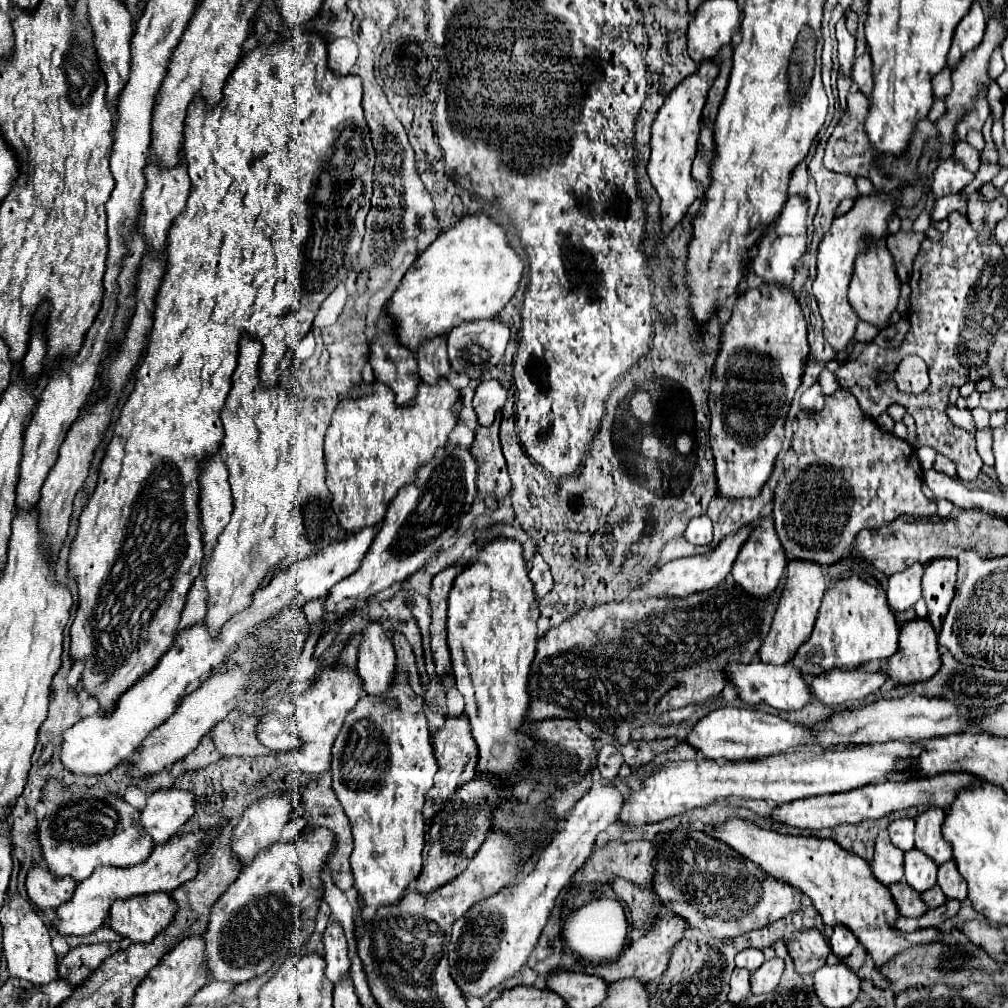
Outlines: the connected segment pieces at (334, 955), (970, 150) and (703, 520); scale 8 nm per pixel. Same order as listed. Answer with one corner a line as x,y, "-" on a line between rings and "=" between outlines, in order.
329,922
323,934
325,944
325,974
331,982
341,980
349,972
349,956
347,956
347,942
343,934
343,926
339,922
=
957,142
957,144
955,144
955,152
953,152
953,156
955,156
955,160
961,162
969,172
977,174
981,154
979,154
971,144
967,144
967,142
=
709,516
691,518
691,522
685,530
687,542
691,542
691,544
709,544
711,536
713,536
713,526
711,526

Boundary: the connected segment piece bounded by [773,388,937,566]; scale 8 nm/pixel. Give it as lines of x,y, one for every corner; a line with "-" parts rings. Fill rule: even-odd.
849,388
837,390
825,398
821,412
801,410
797,414
797,430
793,432
793,450
799,460
785,472
785,478
775,490
775,530
783,548
799,560
813,560
821,566
829,566
843,556
849,556
857,534
863,528
879,528
881,524
895,520
901,514
909,516
935,516
937,502
929,500
923,490
923,468
917,458
917,450
877,426
859,408
857,398

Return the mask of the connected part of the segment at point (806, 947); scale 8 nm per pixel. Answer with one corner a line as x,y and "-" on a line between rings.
817,928
793,932
793,936
787,936
787,946
799,974
813,974
827,964
827,958
831,954
827,936

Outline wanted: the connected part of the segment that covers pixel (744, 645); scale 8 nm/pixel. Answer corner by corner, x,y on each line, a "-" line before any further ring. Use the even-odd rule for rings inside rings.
723,582
719,588
695,592
689,594
687,598
677,598
677,596
661,596
647,600
627,598
623,602
609,602
589,610
581,610
563,624
551,628
537,642
537,654
529,678
529,692
531,692
529,720
535,722
545,718
571,718
571,720
589,720
597,728
603,728
605,722
607,726
635,722
645,714
653,712
653,708
655,714
663,714
689,704
703,704
707,698
717,696
727,684
723,666
729,660
751,662
753,652
759,650
765,634
769,632
777,608
777,598
779,590
767,600
755,600
735,584
-
685,666
689,682
685,680
685,684
681,684

